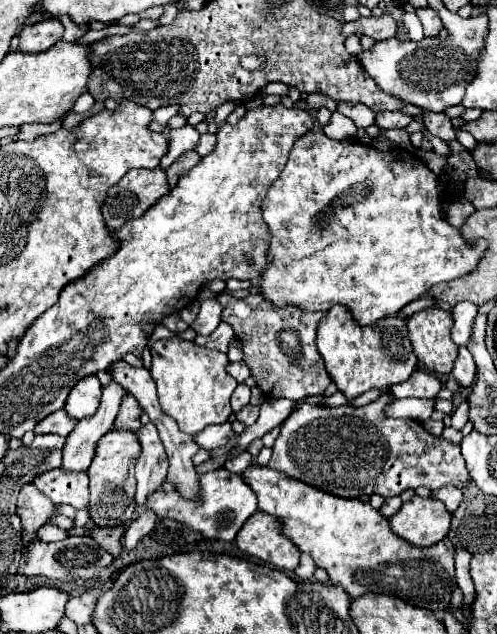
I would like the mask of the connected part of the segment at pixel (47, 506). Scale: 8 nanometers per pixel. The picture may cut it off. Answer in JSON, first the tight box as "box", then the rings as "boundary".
{"box":[18,483,54,543],"boundary":[[[26,483],[22,489],[20,489],[20,495],[18,495],[18,517],[22,521],[22,527],[24,527],[24,541],[30,543],[36,539],[36,529],[40,529],[46,519],[50,517],[50,513],[54,511],[54,503],[50,499],[44,499],[44,495],[32,485],[32,483]]]}

